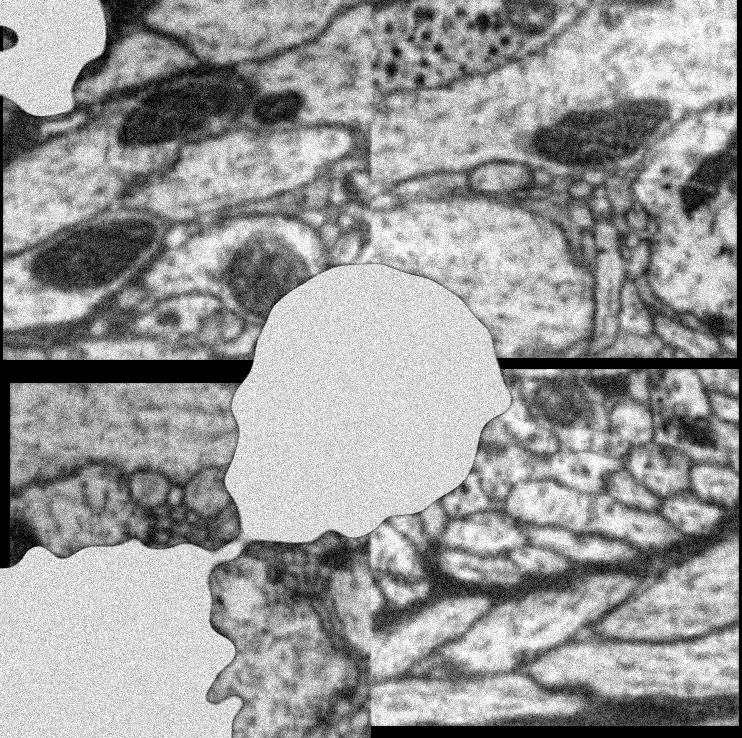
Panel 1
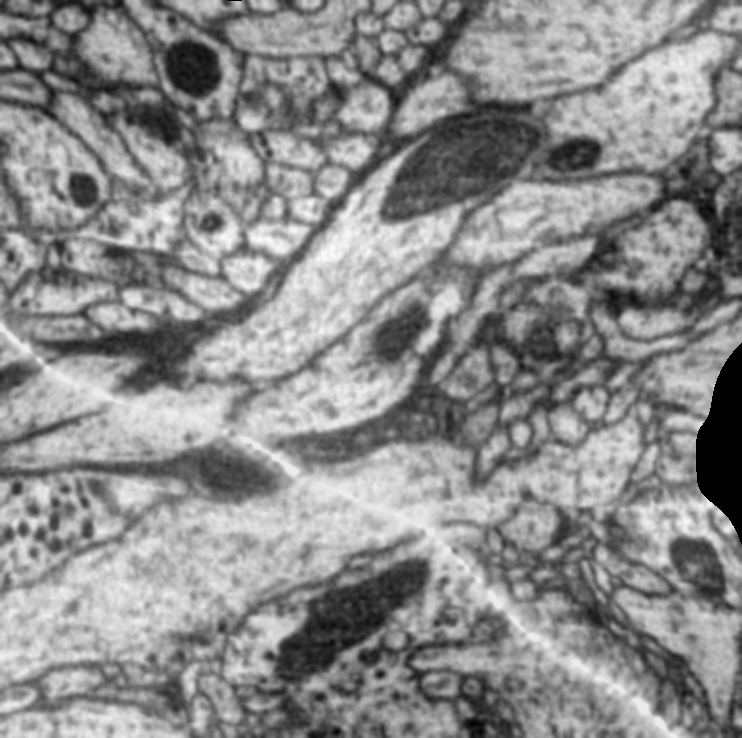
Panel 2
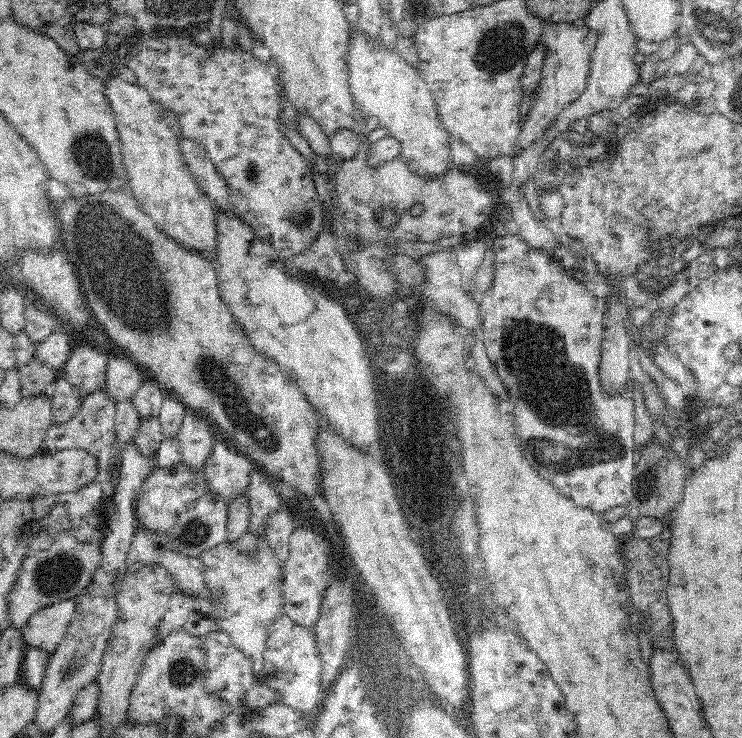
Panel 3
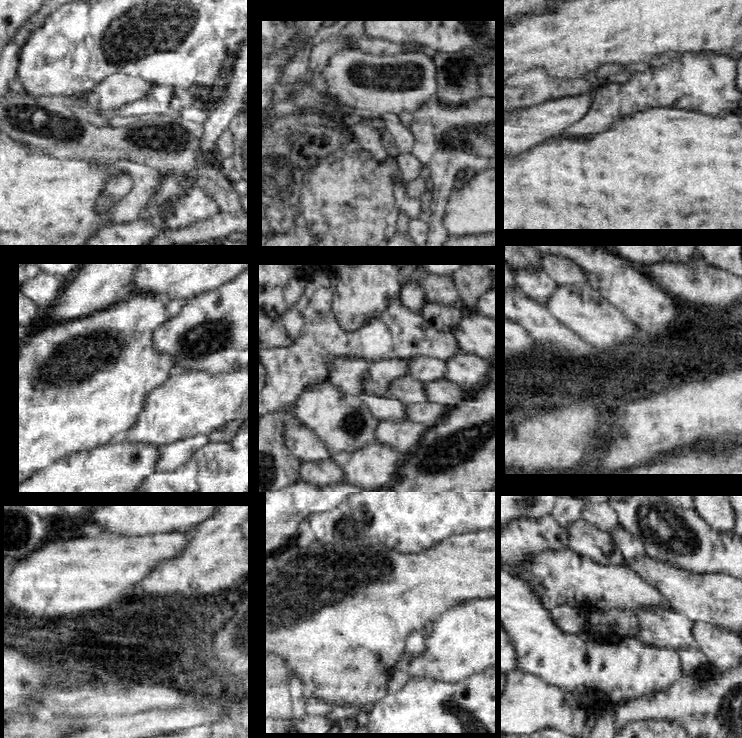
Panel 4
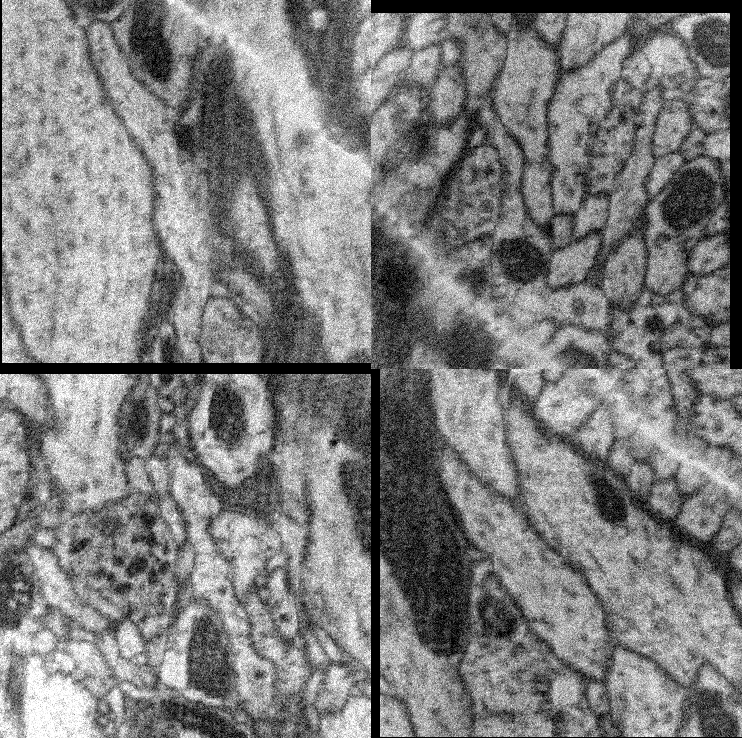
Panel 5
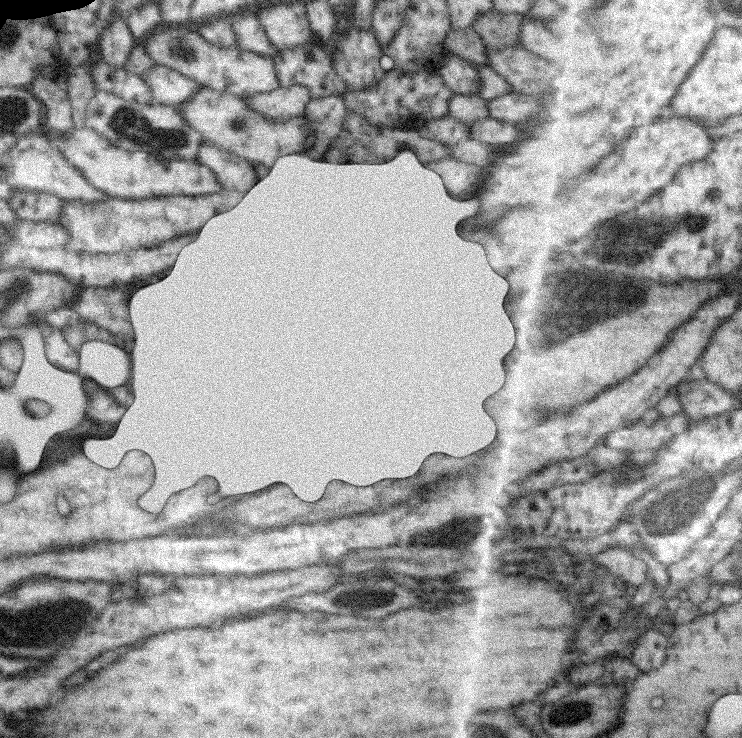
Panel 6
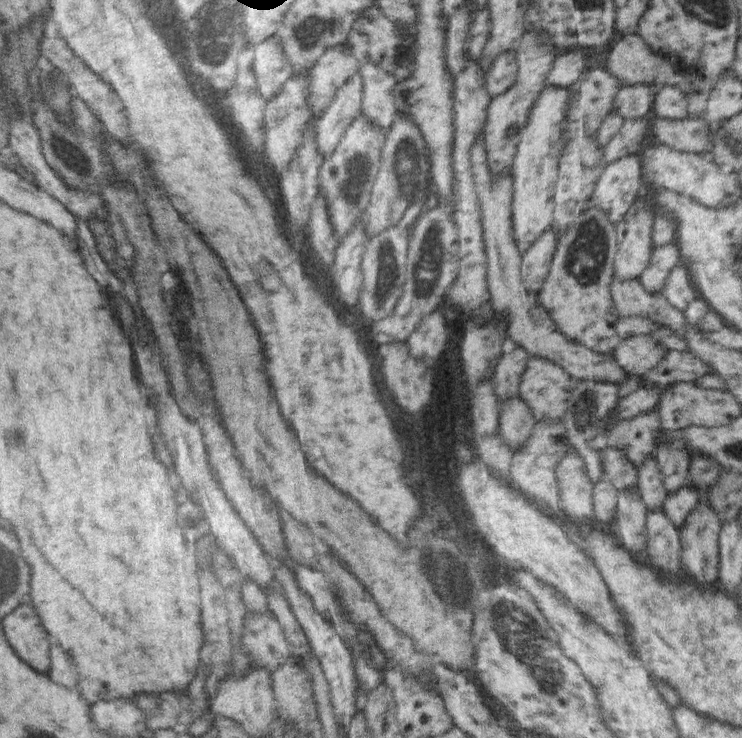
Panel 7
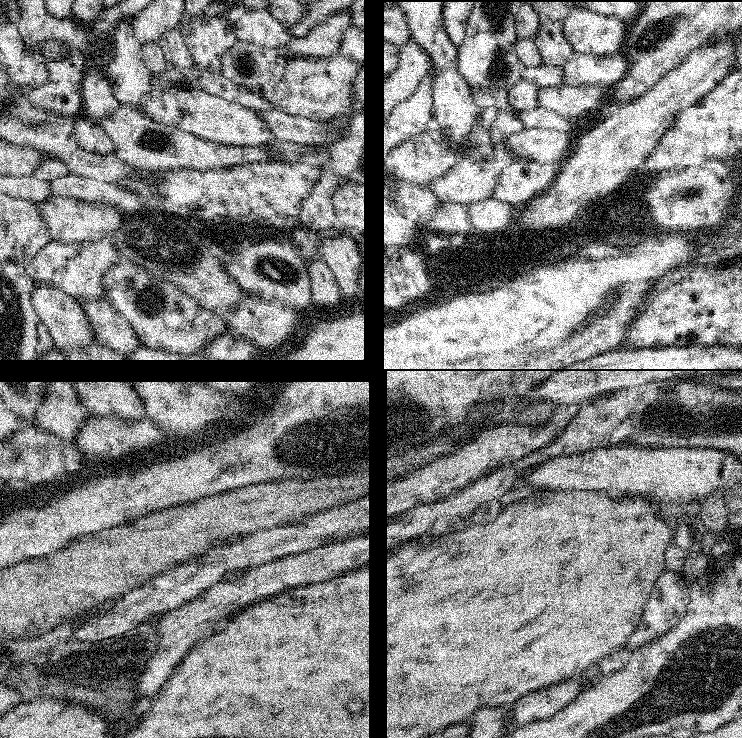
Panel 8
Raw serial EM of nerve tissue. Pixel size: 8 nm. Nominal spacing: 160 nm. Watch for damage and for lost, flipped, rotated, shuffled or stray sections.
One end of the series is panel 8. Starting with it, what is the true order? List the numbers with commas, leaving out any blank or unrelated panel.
8, 7, 6, 5, 4, 3, 2, 1

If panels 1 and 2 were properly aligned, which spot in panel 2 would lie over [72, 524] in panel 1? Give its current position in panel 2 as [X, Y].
[404, 600]

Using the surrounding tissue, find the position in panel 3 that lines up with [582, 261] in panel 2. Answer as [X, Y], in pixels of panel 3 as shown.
[219, 169]

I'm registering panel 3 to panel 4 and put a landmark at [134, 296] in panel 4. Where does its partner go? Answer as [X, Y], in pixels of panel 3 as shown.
[36, 206]

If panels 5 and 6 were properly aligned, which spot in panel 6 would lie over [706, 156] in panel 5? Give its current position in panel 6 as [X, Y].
[131, 32]

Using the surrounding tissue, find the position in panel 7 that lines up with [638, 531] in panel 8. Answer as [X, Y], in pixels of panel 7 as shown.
[191, 685]

